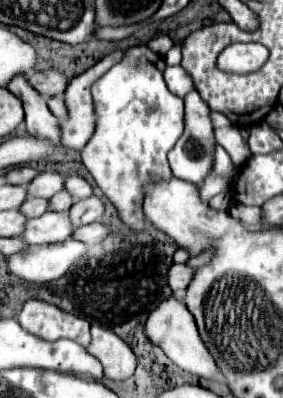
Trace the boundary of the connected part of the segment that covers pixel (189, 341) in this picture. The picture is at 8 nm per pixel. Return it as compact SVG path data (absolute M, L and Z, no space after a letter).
M169 298L169 302L161 302L161 306L157 306L157 310L150 312L145 324L157 324L157 328L161 328L161 350L185 372L191 372L195 376L201 378L209 378L209 380L221 380L223 382L223 374L217 366L217 362L213 360L213 356L209 354L207 346L203 344L199 332L197 332L197 324L195 318L189 314L187 306L181 304L175 298Z

